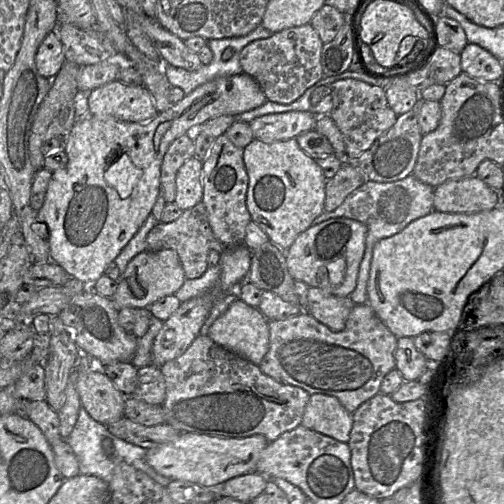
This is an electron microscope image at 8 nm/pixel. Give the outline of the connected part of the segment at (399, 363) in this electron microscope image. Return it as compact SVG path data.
M397 337L395 363L404 381L417 380L427 369L427 358L414 345L413 337Z

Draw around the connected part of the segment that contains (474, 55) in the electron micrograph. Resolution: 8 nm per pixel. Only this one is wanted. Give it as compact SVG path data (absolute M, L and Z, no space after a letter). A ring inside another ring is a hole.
M468 43L460 54L462 72L485 82L497 82L502 66L496 57L479 45Z

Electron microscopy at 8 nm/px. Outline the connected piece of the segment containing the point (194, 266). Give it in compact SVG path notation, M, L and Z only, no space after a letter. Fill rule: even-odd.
M203 202L184 210L181 216L173 222L158 222L146 238L147 250L173 250L177 253L186 279L201 277L208 268L208 254L211 250L221 254L224 246L214 236L208 222L206 208Z

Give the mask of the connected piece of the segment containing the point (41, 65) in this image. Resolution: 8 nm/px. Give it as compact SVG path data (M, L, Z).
M56 30L42 41L36 53L36 67L40 75L54 78L60 72L65 60L63 45Z

